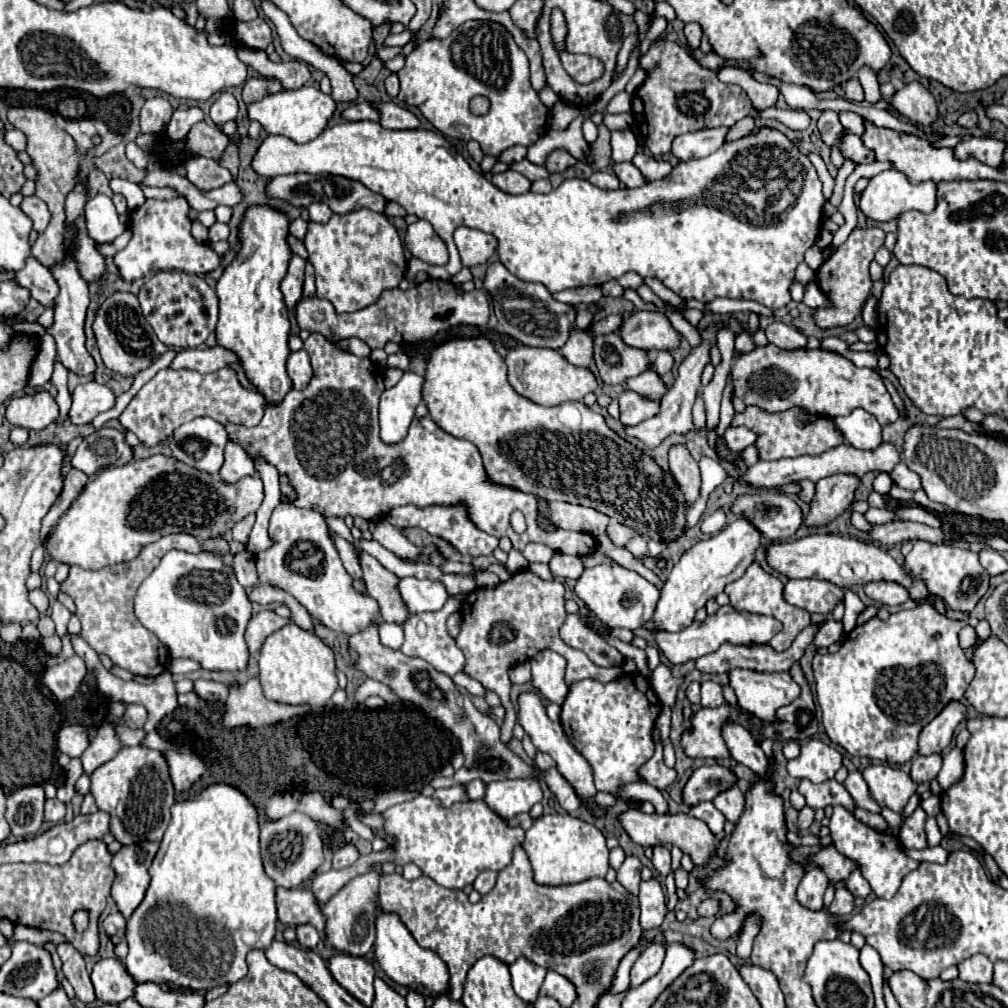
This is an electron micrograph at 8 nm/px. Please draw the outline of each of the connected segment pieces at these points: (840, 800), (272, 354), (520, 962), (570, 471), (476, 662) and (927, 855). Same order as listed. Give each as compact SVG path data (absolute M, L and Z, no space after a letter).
M803 779L799 785L799 793L807 799L807 805L811 809L825 809L827 805L841 805L847 811L855 811L855 801L851 799L851 795L847 793L847 789L835 781L835 779L827 779L823 783L811 783L809 779Z
M251 205L243 221L239 225L239 241L241 249L237 257L223 269L223 275L217 281L217 297L219 297L219 321L217 321L217 343L225 349L231 349L239 355L239 361L245 367L247 377L257 385L257 389L263 393L267 403L279 403L287 391L291 391L293 383L285 371L285 363L289 357L289 311L283 301L283 293L279 289L281 279L287 273L287 265L291 259L291 247L287 243L289 237L289 217L283 211L277 211L269 205Z
M519 957L513 965L509 965L509 971L513 977L513 989L515 989L517 997L521 997L527 1003L533 1003L539 995L547 969L527 961L525 957Z
M485 337L453 339L431 353L423 385L423 401L429 407L429 417L443 431L467 439L479 449L491 481L533 493L545 501L567 501L597 509L653 541L677 541L685 535L687 501L669 471L663 471L655 459L611 431L605 417L589 409L585 403L565 401L557 407L543 407L519 395L507 381L505 361Z
M523 569L515 573L509 581L501 583L497 589L477 587L463 601L461 615L463 623L455 641L465 655L463 673L479 681L485 689L499 695L501 705L505 707L505 723L501 727L501 739L505 743L513 737L513 725L517 721L517 711L509 697L511 681L507 677L507 671L515 663L533 659L543 649L553 649L567 659L567 679L565 679L567 685L581 679L595 679L601 683L609 683L623 673L621 667L607 667L607 669L597 667L587 659L583 651L571 649L561 641L559 627L563 625L567 611L565 611L565 587L557 579L543 581L529 569Z
M937 845L937 847L927 847L927 849L921 849L921 851L905 849L905 853L911 855L913 859L917 859L917 861L931 861L931 863L945 863L947 857L949 857L949 851L943 849L941 845Z

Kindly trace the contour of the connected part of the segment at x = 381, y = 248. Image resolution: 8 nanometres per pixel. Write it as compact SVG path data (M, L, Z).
M371 209L333 215L327 223L309 223L303 243L315 267L317 297L329 299L337 313L359 311L375 303L381 291L397 287L397 269L401 283L407 267L397 229L385 215Z

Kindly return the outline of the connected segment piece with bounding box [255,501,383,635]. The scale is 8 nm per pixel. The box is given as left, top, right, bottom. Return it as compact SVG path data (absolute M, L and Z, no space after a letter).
M281 501L271 515L269 535L273 539L273 547L255 557L261 583L287 591L311 613L313 619L319 619L325 627L345 635L355 635L369 625L383 621L377 601L353 589L353 579L347 575L333 547L329 527L321 513Z

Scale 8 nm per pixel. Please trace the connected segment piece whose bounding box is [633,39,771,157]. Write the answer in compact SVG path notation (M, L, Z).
M655 39L649 51L641 55L639 67L645 71L645 79L633 93L633 117L653 157L665 155L665 145L671 145L677 135L707 127L731 127L747 115L771 117L769 111L755 111L739 85L721 83L715 71L703 69L687 49L673 41Z

